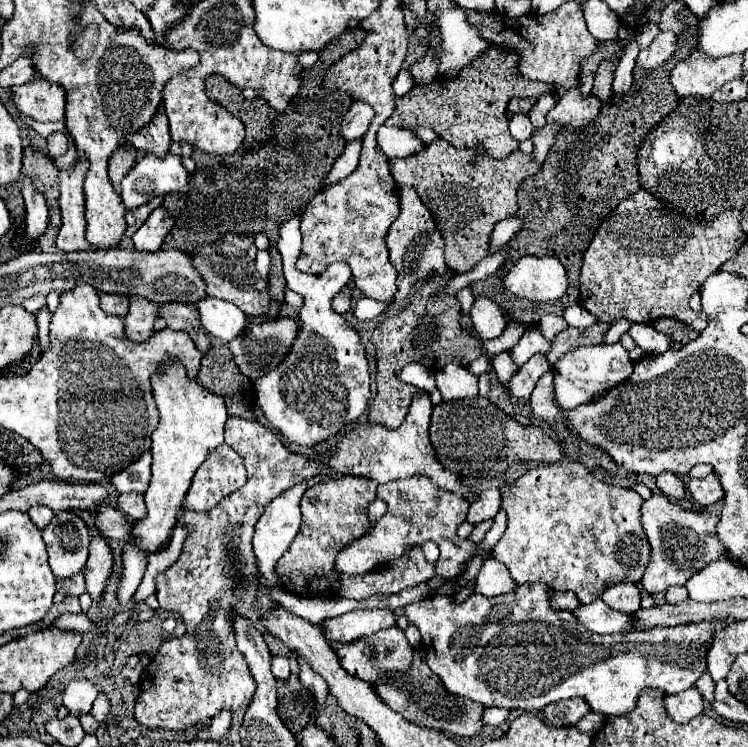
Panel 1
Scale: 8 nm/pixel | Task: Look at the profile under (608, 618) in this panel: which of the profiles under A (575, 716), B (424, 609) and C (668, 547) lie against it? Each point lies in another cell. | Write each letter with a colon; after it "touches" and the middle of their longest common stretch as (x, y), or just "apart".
A: apart
B: touches (598, 632)
C: apart

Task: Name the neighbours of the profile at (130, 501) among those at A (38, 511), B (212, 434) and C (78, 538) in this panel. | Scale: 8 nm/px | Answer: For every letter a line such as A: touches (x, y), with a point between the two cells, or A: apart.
A: apart
B: touches (145, 507)
C: apart

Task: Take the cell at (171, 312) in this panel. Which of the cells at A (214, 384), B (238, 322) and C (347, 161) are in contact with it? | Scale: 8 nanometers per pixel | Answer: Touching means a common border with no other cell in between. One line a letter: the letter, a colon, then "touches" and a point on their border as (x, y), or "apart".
A: touches (209, 348)
B: touches (200, 323)
C: apart

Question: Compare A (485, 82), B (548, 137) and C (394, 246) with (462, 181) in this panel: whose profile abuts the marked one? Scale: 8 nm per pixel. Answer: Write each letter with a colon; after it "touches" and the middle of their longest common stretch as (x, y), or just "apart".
A: touches (477, 148)
B: touches (535, 162)
C: touches (432, 218)

